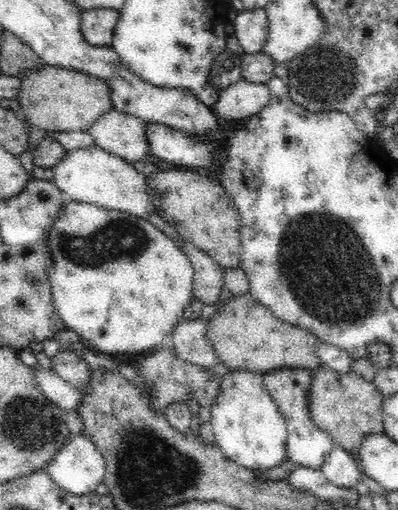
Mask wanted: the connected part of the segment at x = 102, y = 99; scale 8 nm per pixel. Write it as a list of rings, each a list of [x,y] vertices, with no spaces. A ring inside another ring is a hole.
[[[45,64],[40,68],[23,70],[20,80],[21,87],[16,97],[21,105],[20,113],[28,120],[28,123],[33,123],[46,131],[87,132],[103,113],[113,108],[111,86],[102,79],[83,72]]]

